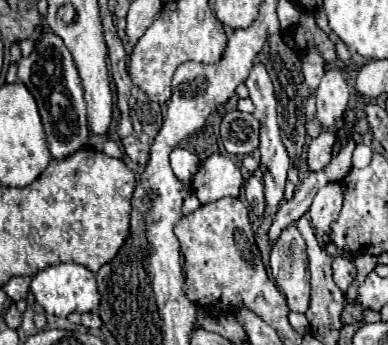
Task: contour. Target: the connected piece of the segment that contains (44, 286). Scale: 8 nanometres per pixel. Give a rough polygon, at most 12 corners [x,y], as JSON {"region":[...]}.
{"region":[[76,262],[40,270],[30,284],[54,316],[92,312],[96,278]]}

